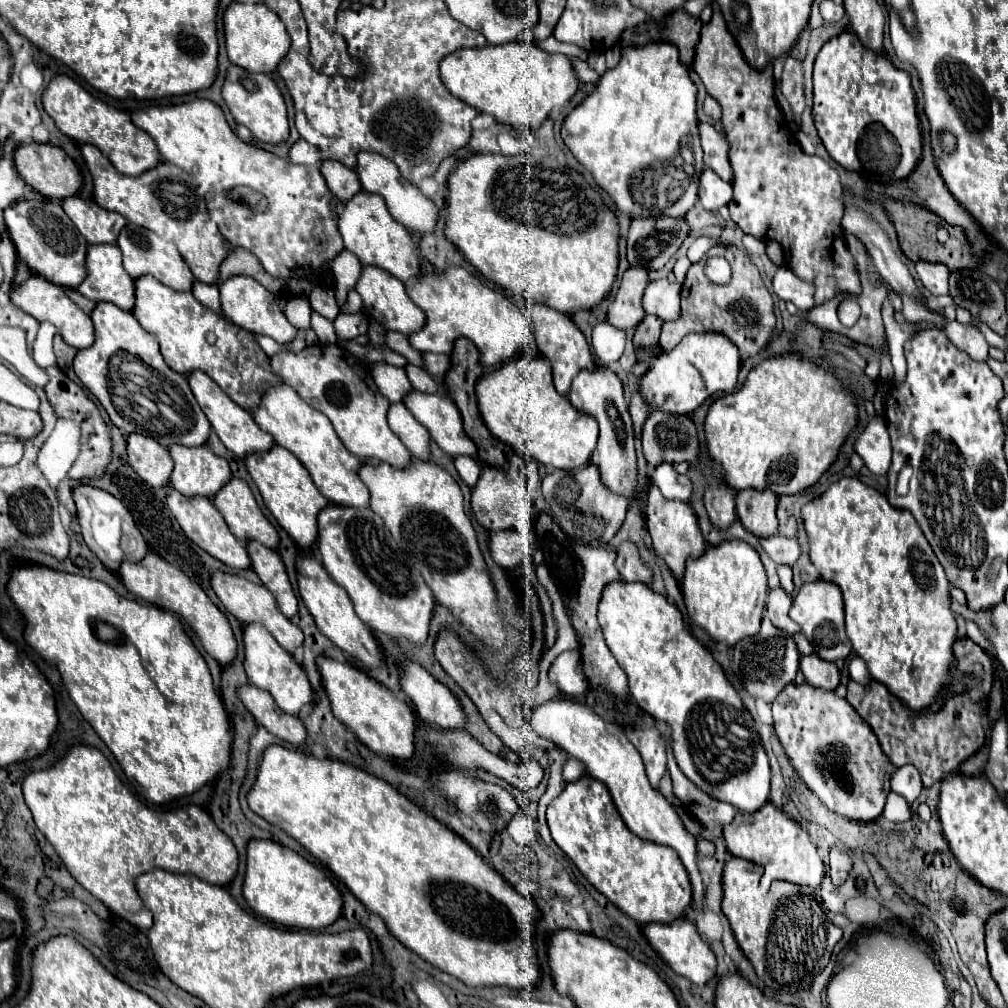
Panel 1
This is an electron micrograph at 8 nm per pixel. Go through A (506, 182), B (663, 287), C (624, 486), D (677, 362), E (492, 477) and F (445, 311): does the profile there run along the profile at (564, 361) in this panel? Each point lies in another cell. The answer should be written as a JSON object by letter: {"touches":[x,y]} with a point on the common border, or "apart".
{"A":{"touches":[554,308]},"B":"apart","C":{"touches":[577,374]},"D":"apart","E":"apart","F":{"touches":[532,330]}}

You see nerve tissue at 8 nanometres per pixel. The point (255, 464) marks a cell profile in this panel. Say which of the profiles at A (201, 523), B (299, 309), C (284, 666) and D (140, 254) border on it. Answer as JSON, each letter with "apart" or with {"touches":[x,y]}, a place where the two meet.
{"A":"apart","B":"apart","C":"apart","D":"apart"}

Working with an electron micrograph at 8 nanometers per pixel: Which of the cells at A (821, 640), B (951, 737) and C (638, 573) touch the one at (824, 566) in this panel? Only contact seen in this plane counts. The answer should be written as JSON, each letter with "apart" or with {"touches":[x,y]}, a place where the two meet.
{"A":{"touches":[843,611]},"B":{"touches":[939,690]},"C":"apart"}

